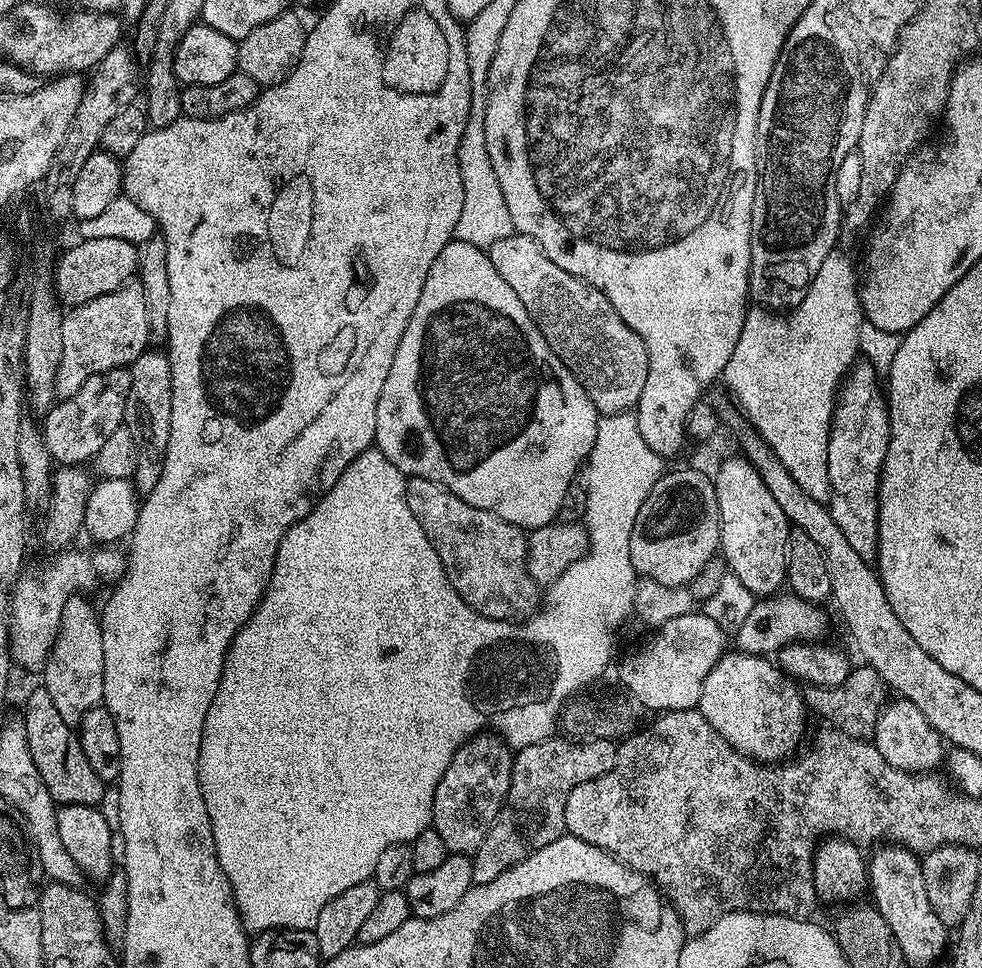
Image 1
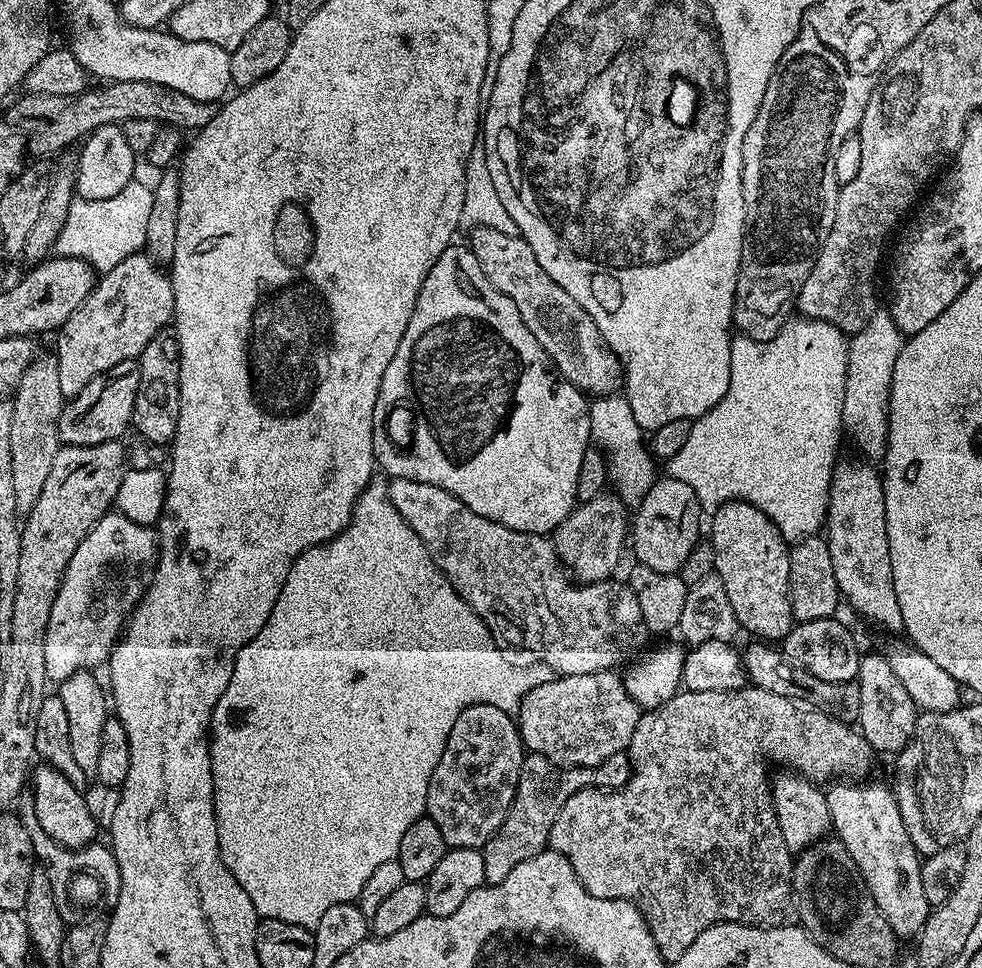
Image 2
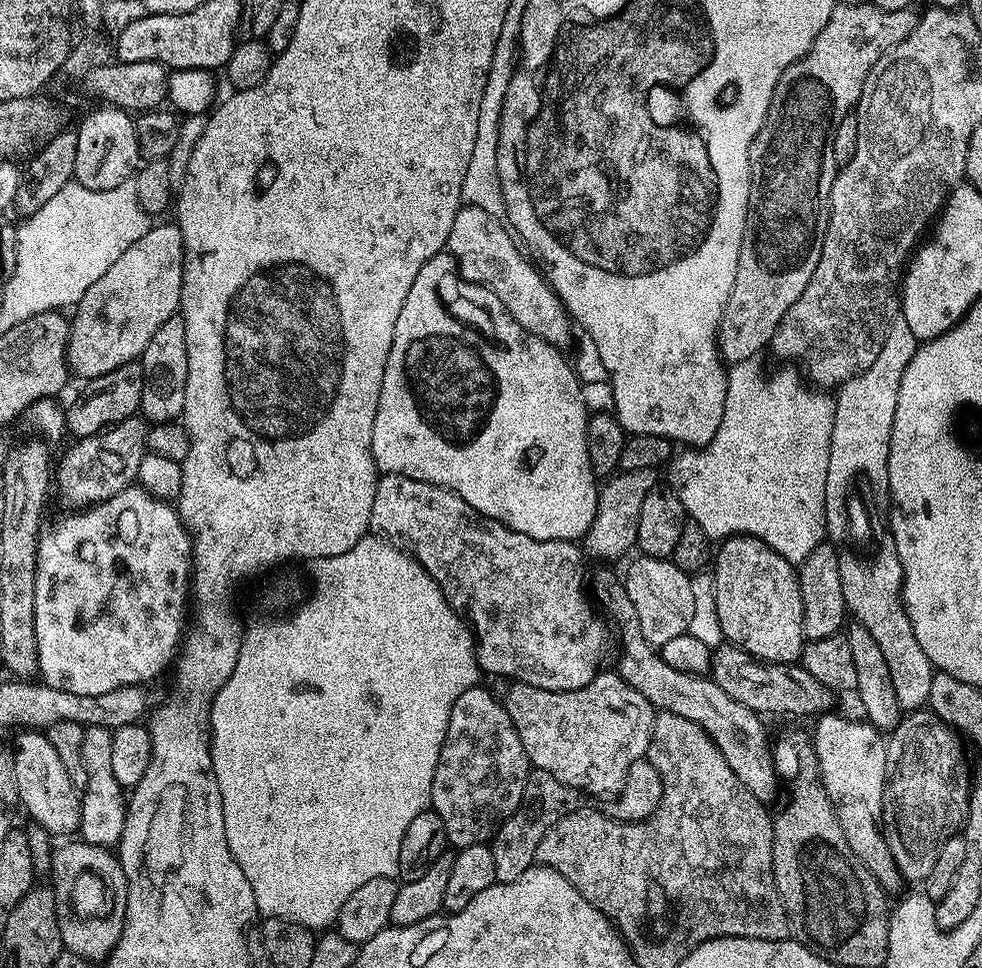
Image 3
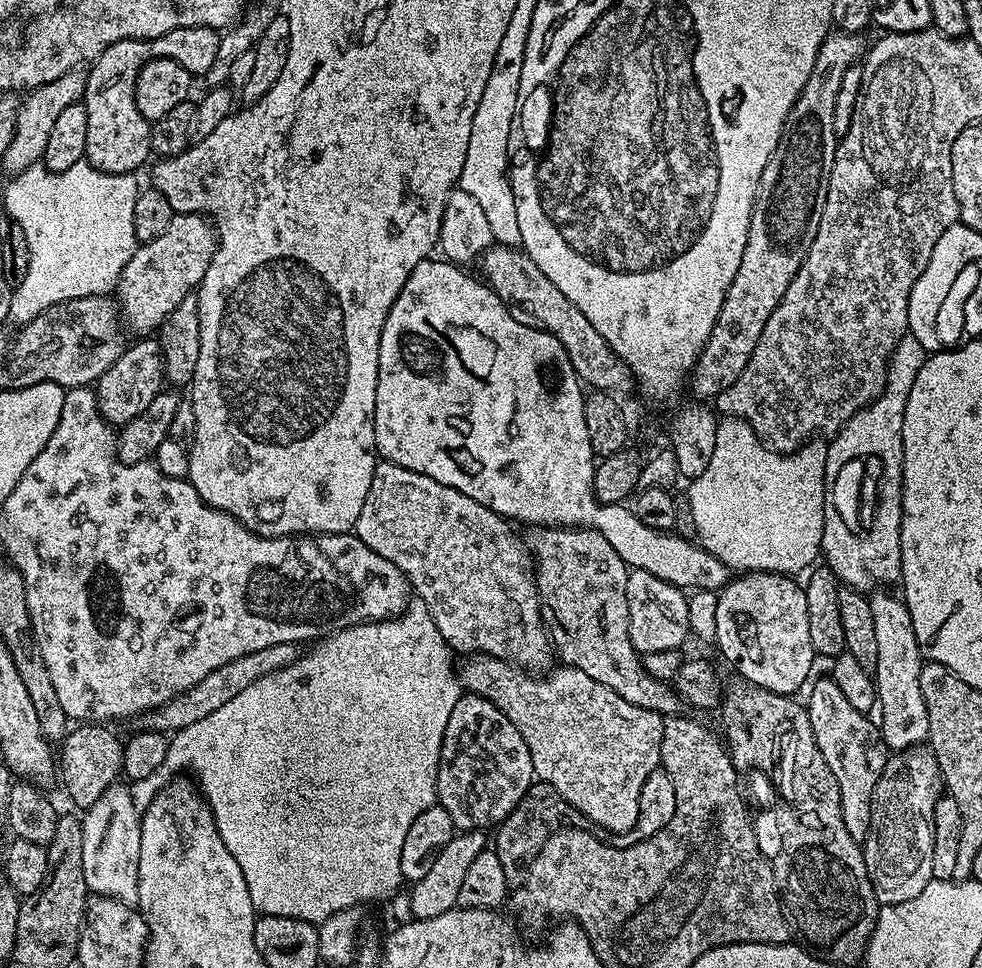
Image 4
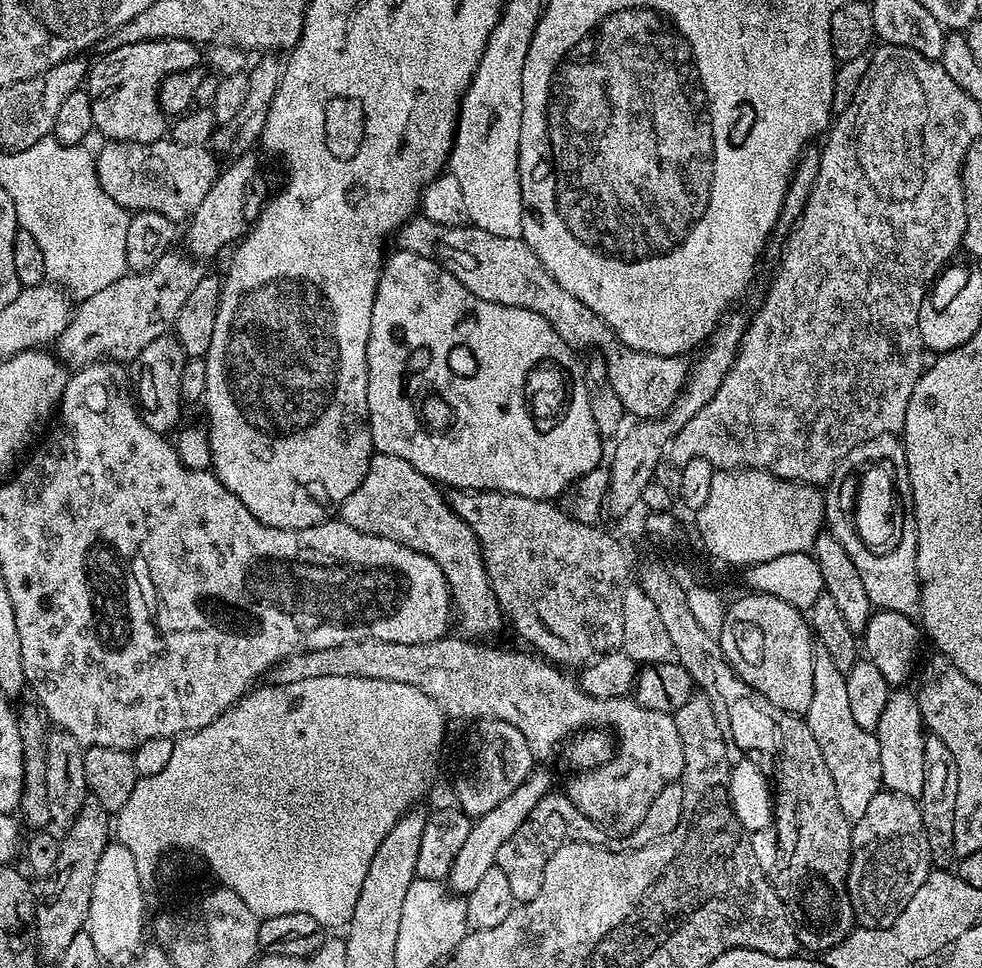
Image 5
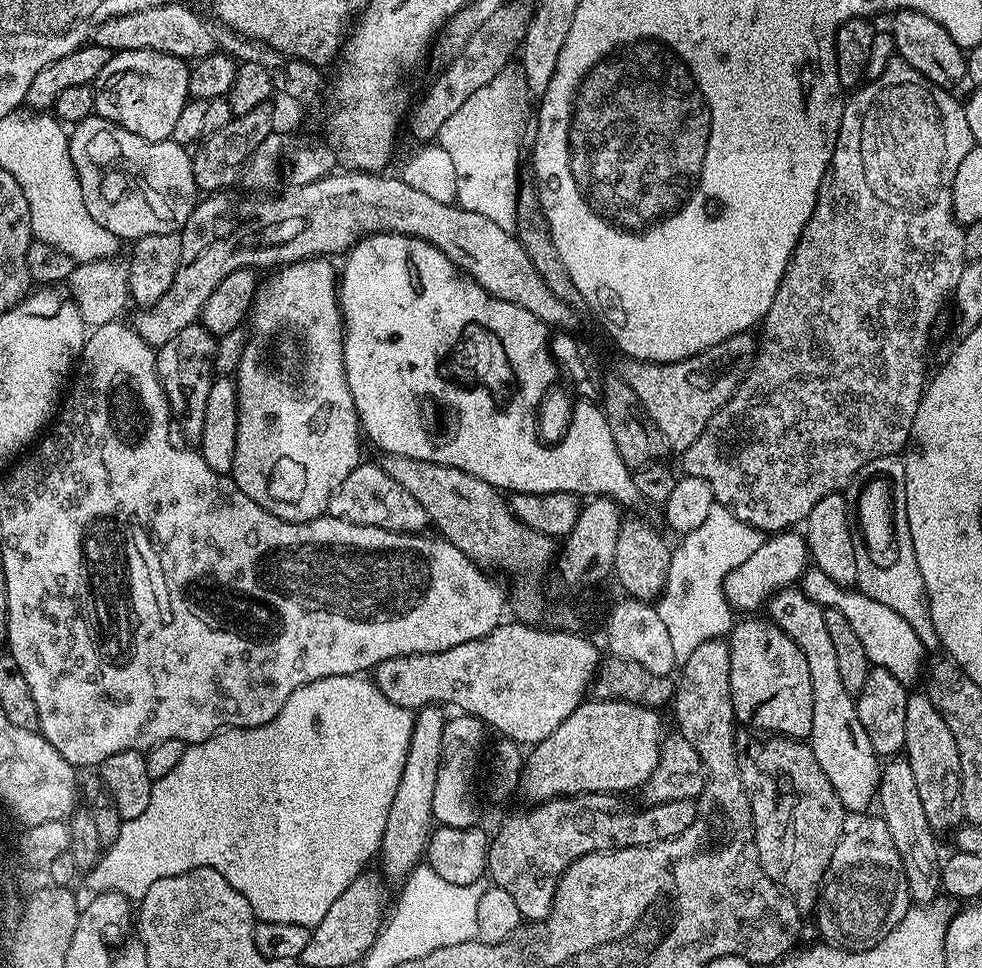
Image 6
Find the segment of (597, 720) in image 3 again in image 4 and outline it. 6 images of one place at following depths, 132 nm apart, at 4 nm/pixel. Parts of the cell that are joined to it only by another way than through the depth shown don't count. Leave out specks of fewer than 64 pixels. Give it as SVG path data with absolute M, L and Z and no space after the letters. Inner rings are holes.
M472 654L465 660L468 661L464 669L461 667L458 672L461 685L471 695L494 702L494 706L514 722L518 734L522 734L522 742L526 742L526 750L530 750L535 779L554 786L569 809L576 811L577 808L586 819L597 824L597 829L620 834L630 831L638 822L642 786L652 771L660 767L665 717L642 710L642 706L634 706L634 702L626 702L626 698L614 694L610 686L594 682L590 674L582 674L577 668L560 666L547 674L533 674L493 656Z

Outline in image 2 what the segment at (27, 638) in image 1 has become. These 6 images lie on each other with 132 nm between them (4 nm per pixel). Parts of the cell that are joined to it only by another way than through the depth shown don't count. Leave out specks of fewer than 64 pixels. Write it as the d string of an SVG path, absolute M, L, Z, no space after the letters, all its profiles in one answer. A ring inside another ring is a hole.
M109 511L96 523L94 530L86 534L84 541L74 550L70 566L66 566L58 594L54 598L54 610L50 610L50 622L46 626L46 674L48 680L59 682L85 670L107 665L108 656L120 639L124 625L136 604L144 597L158 555L158 536L149 525L130 522L119 512Z

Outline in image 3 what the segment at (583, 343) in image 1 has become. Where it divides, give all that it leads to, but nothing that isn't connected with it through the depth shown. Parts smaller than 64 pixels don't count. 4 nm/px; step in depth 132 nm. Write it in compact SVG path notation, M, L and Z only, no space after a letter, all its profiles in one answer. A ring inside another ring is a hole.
M464 204L454 218L454 226L450 226L447 251L456 257L459 271L475 278L484 287L490 289L502 302L502 306L506 306L506 310L514 318L514 322L518 322L524 327L525 332L542 338L547 344L552 344L558 349L567 349L567 344L572 340L572 328L574 329L568 310L551 284L544 279L544 273L522 251L517 237L509 231L501 217L486 214L486 210L478 210L478 206L473 204Z

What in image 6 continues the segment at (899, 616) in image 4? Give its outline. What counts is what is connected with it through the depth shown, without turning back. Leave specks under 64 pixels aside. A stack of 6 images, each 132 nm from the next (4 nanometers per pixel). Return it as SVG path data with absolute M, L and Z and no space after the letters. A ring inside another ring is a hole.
M892 758L883 765L878 789L879 815L890 826L890 836L898 846L902 866L906 870L908 895L917 905L933 903L941 895L940 865L942 851L936 845L937 833L926 822L926 810L922 810L922 798L918 798L918 786L914 782L914 770L907 759Z

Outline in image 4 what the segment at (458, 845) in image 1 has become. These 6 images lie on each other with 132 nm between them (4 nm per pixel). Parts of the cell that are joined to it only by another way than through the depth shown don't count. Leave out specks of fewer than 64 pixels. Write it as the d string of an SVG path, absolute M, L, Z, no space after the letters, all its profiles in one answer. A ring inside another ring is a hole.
M461 695L460 700L454 702L450 722L446 722L436 779L436 799L444 807L446 814L450 814L456 829L461 832L474 832L499 826L511 814L514 806L518 806L518 802L533 782L530 750L526 750L526 742L522 742L522 734L518 734L514 722L510 722L510 718L506 718L506 714L502 714L502 710L494 706L494 702L486 702L486 698L481 696Z

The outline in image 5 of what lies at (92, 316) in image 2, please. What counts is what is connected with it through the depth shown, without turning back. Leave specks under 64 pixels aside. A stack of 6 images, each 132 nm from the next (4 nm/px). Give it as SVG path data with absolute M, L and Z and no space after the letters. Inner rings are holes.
M251 151L244 156L235 157L229 163L232 165L225 172L223 169L217 175L214 186L210 186L206 198L202 198L202 206L198 206L198 210L194 210L194 214L187 221L188 245L186 248L193 257L208 262L211 256L218 255L228 243L231 245L245 235L244 199L248 196L248 183L256 176L256 155L255 151Z

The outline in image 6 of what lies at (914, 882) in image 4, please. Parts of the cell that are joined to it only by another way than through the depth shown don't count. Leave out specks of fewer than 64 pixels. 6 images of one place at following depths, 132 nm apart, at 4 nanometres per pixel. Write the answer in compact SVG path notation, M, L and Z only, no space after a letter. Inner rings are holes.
M872 815L857 819L860 821L853 828L851 825L840 837L820 890L819 903L822 908L824 904L828 912L815 913L816 924L820 927L819 939L825 944L835 944L837 948L847 948L849 952L866 950L882 942L882 938L886 938L886 934L890 934L890 930L894 930L894 926L902 922L910 907L906 870L902 866L898 846L890 836L890 826L886 826L886 822L879 815Z

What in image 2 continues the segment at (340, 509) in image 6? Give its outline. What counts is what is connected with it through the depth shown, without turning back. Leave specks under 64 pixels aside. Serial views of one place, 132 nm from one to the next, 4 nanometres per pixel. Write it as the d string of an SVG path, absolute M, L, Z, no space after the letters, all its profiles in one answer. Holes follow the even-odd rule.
M392 478L387 481L387 485L388 501L394 506L394 510L398 510L398 514L402 514L402 518L410 526L410 530L414 530L414 534L418 534L418 538L422 538L422 542L426 546L430 558L438 566L438 570L447 578L450 586L454 586L454 590L470 606L470 610L474 610L474 614L478 614L478 618L482 618L482 622L490 630L494 642L501 648L505 650L521 648L524 652L533 652L537 656L533 657L541 665L551 669L553 673L573 676L574 674L594 674L595 672L611 672L619 669L629 659L627 656L631 652L637 651L636 653L639 653L645 647L645 645L643 646L644 639L649 639L650 633L642 618L642 609L638 607L638 598L634 598L634 590L623 579L609 578L593 584L573 582L564 565L557 560L556 547L552 545L552 541L547 535L539 532L510 530L510 526L502 526L490 518L482 518L482 514L474 514L474 510L470 510L470 506L466 506L458 498L454 498L454 494L450 494L438 486L430 486L426 482L414 482L410 478Z

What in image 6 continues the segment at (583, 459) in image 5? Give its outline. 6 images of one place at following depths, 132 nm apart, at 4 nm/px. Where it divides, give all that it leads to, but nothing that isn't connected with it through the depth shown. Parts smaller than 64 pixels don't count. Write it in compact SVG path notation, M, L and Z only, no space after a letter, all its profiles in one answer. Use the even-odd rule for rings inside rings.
M379 232L359 240L353 248L348 249L344 260L344 272L338 276L340 293L340 312L344 315L344 369L346 380L350 386L350 394L354 398L356 413L360 416L360 426L365 437L368 436L384 454L402 454L406 458L422 458L422 462L438 462L442 466L454 466L466 474L474 474L474 478L482 478L482 482L490 482L495 488L505 493L513 492L573 492L581 498L607 496L620 498L630 488L630 469L624 464L622 455L614 448L614 437L607 425L604 409L591 399L582 398L575 418L574 434L566 438L561 447L546 449L534 438L533 417L537 408L537 399L548 379L555 375L552 371L553 354L550 347L550 329L543 324L530 310L522 310L522 306L514 306L514 302L499 300L490 295L478 282L464 275L459 268L438 250L417 236L403 236L393 232Z

